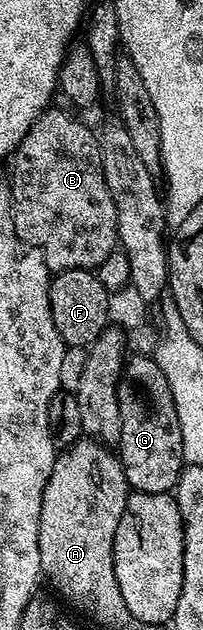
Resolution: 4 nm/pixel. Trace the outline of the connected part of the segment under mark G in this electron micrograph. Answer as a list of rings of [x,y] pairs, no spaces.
[[[139,354],[128,357],[123,368],[123,377],[119,379],[119,407],[121,408],[121,436],[117,443],[117,457],[123,464],[123,471],[127,477],[128,487],[132,491],[140,494],[171,494],[176,484],[179,482],[179,476],[185,469],[183,461],[183,445],[181,444],[181,424],[177,420],[177,408],[173,404],[173,392],[169,392],[169,380],[165,380],[165,372],[161,372],[159,365],[155,363],[154,357]]]

